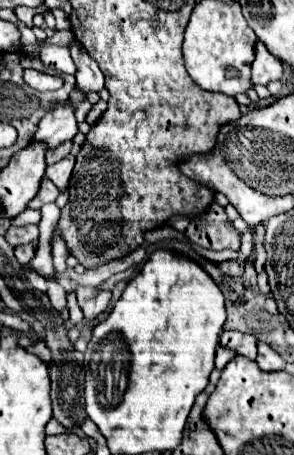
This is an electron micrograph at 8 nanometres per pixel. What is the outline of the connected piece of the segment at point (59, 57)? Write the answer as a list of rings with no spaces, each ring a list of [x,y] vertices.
[[[42,45],[40,59],[50,69],[70,75],[76,71],[72,57],[70,57],[70,45]]]

